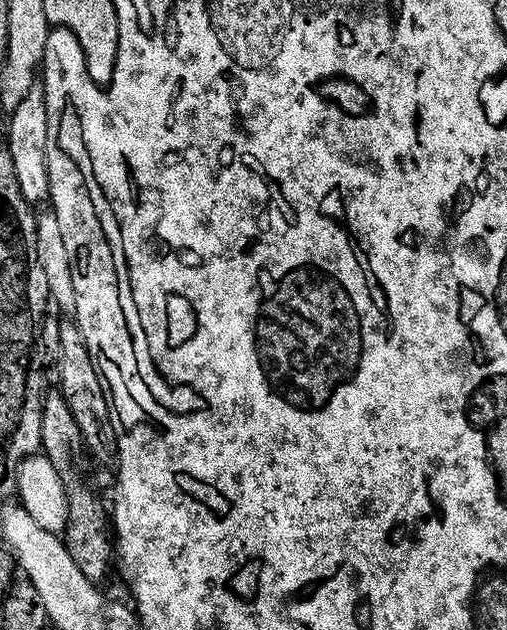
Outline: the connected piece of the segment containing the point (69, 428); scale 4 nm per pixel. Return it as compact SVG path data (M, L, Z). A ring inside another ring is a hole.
M57 392L45 394L42 402L42 418L40 419L40 435L42 436L41 452L52 463L52 467L56 467L56 471L61 475L63 483L66 484L66 498L68 499L68 519L66 520L66 528L64 530L64 542L66 549L72 559L76 561L76 566L84 573L85 578L96 586L103 584L109 573L112 573L112 537L108 529L108 511L102 507L102 501L86 486L86 481L80 474L74 470L74 456L77 455L78 449L83 448L82 436L80 435L80 427L76 427L76 419L72 419L72 411L68 411L68 403L64 403L64 399Z

